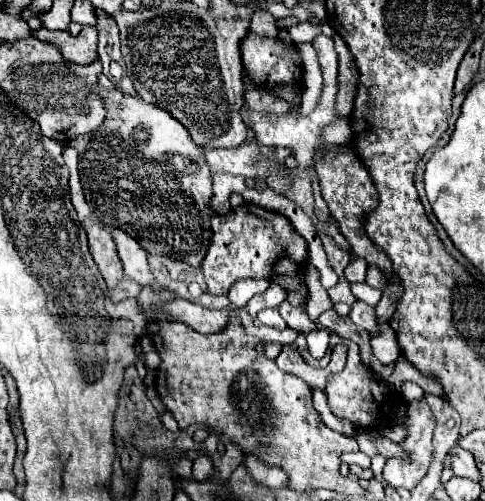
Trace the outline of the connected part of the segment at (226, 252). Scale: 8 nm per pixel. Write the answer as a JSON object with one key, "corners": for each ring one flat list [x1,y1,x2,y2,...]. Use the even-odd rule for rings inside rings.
{"corners":[[249,205,251,211,238,207,227,215,215,215,211,219,213,241,203,259,203,275,213,295,225,295,229,287,239,279,271,279,273,275,299,275,307,261,307,241,293,231,291,221,281,213]]}

